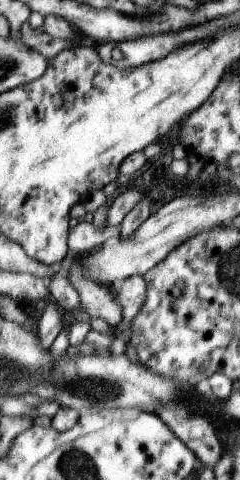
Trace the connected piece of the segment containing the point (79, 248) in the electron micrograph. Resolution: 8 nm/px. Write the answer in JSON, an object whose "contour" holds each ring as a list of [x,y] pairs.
{"contour":[[[80,222],[70,229],[67,250],[79,257],[90,254],[111,238],[119,239],[119,232],[120,227],[105,227],[103,230],[99,230],[93,226],[93,223]]]}

